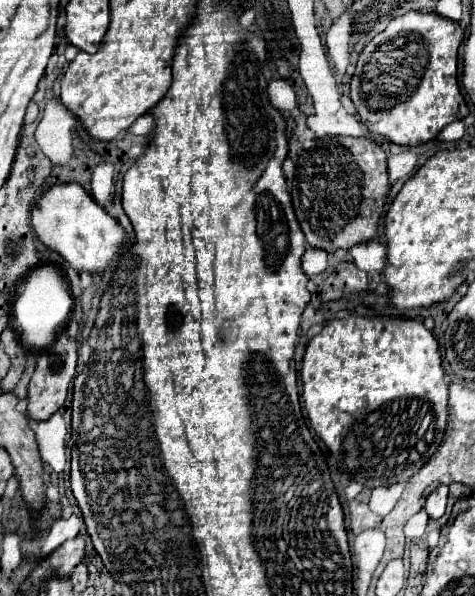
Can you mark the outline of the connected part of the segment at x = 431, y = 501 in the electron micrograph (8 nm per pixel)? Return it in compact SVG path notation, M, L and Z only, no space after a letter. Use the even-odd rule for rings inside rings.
M438 486L428 498L426 498L426 512L430 518L442 518L446 512L446 500L448 500L448 486Z

